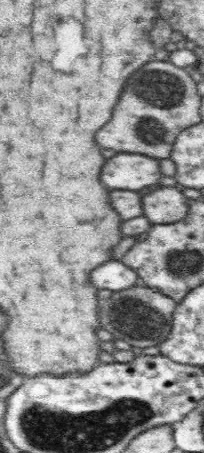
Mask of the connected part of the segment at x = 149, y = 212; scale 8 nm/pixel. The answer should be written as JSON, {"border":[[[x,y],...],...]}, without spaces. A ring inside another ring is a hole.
{"border":[[[162,186],[141,197],[143,215],[152,224],[176,223],[188,215],[188,198],[175,187]]]}

